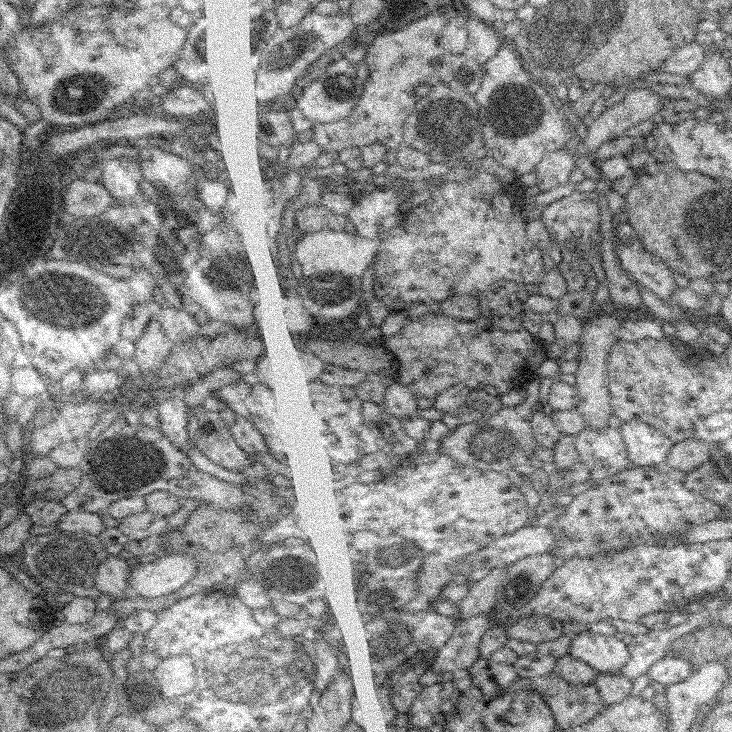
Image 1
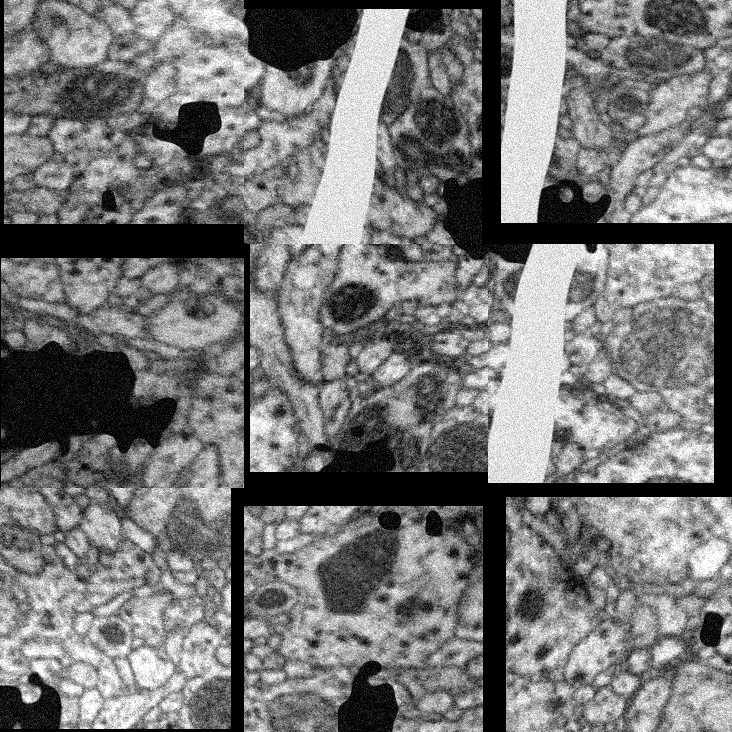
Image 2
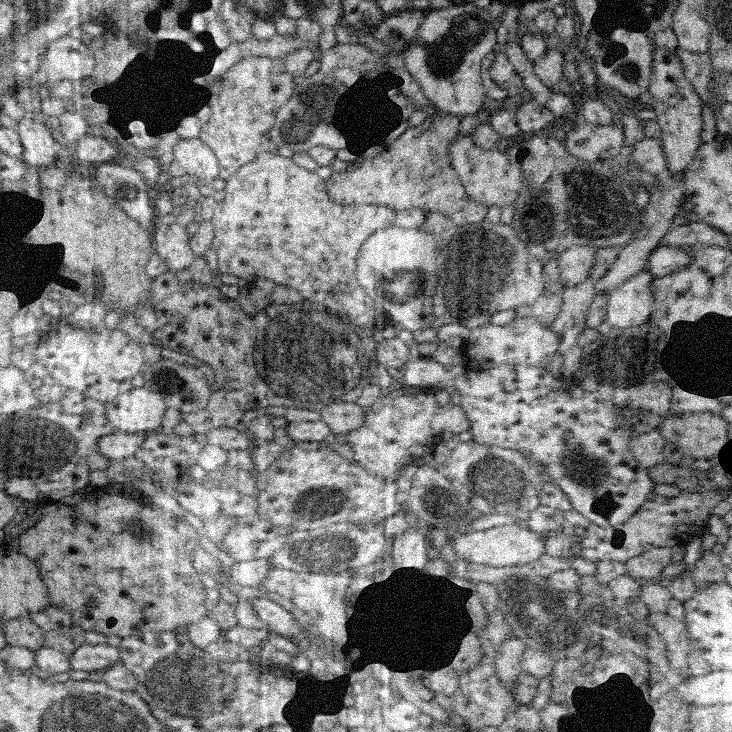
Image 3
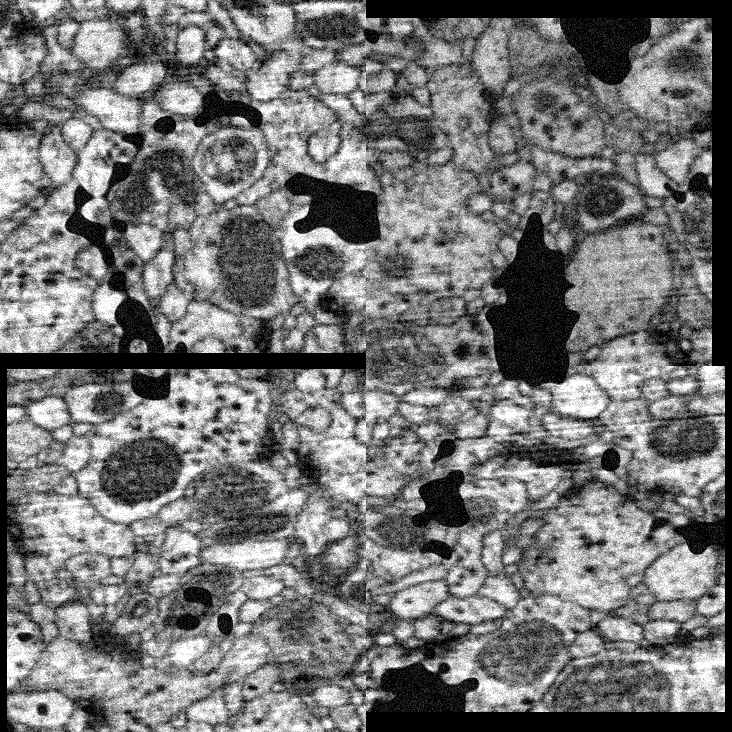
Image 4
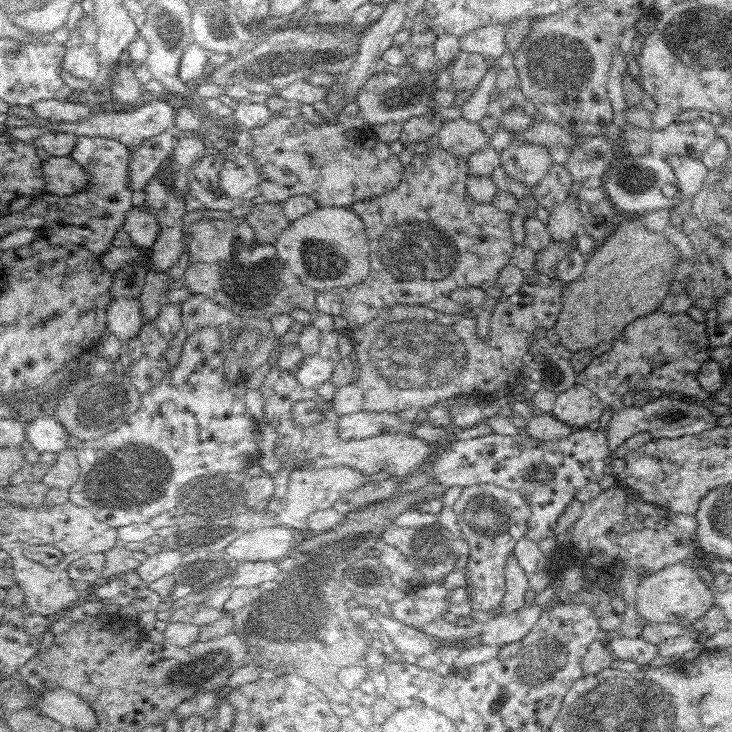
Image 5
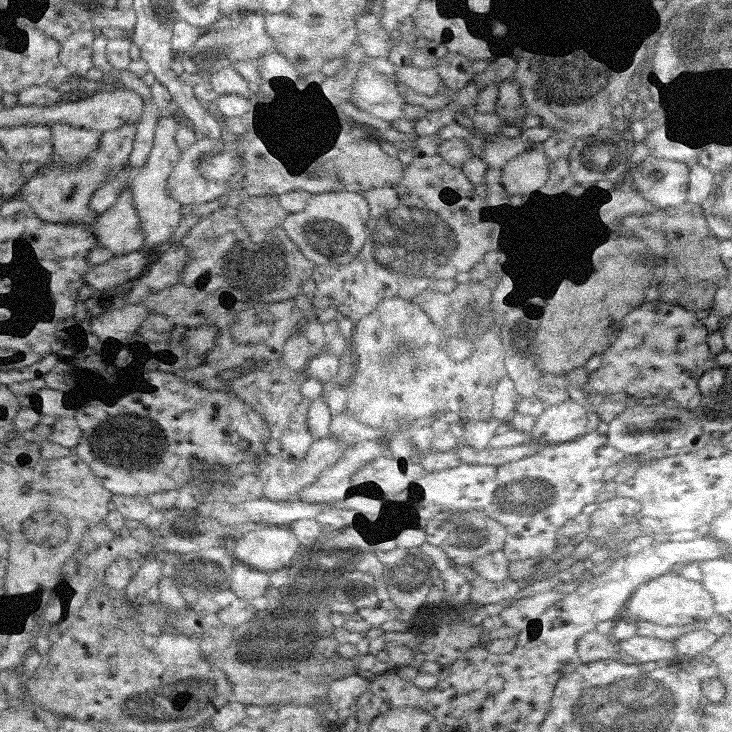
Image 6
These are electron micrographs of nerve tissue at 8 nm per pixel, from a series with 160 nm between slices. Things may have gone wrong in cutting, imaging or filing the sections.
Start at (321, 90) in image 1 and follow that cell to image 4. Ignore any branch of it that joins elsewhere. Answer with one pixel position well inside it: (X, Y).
(273, 24)

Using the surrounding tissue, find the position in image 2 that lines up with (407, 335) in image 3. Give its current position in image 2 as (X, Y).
(570, 330)

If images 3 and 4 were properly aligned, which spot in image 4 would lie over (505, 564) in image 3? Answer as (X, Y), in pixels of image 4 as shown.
(221, 570)

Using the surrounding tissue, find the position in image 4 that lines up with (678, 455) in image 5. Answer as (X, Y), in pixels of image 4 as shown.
(689, 441)

